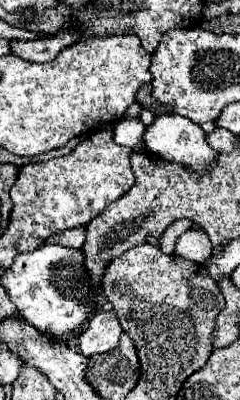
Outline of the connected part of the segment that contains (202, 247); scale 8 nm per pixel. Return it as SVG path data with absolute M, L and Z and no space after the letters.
M190 228L178 238L174 254L184 260L192 260L196 264L206 264L206 258L210 258L212 254L212 244L208 234L200 228Z

